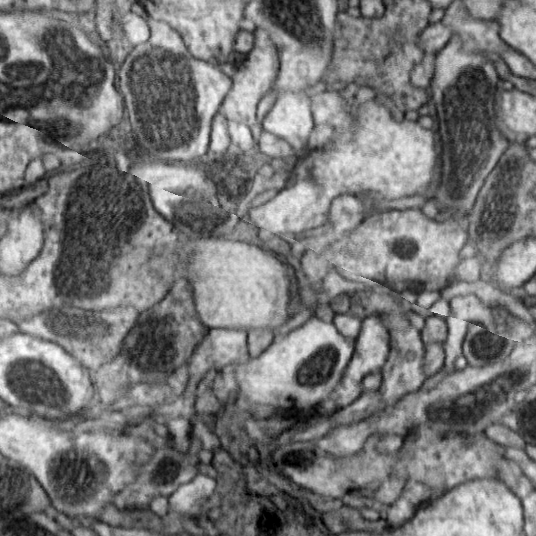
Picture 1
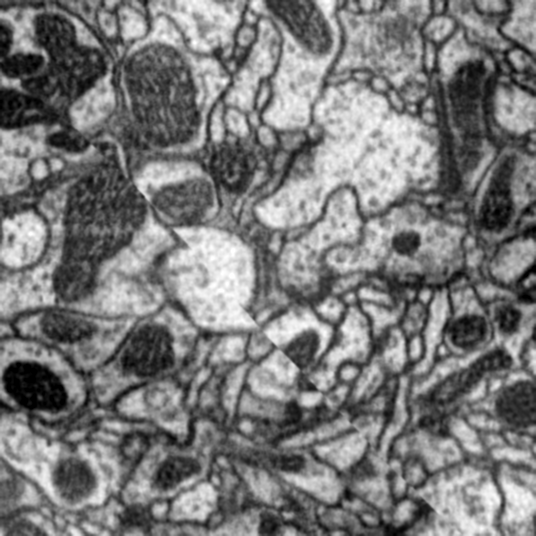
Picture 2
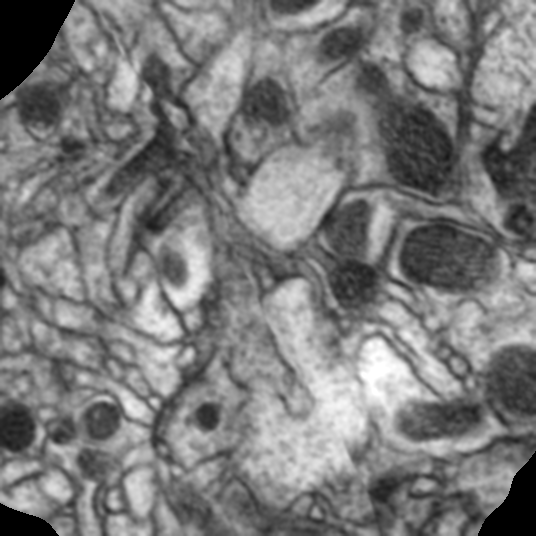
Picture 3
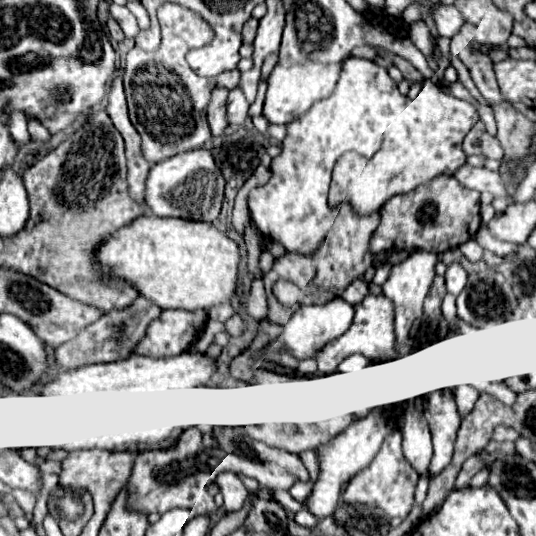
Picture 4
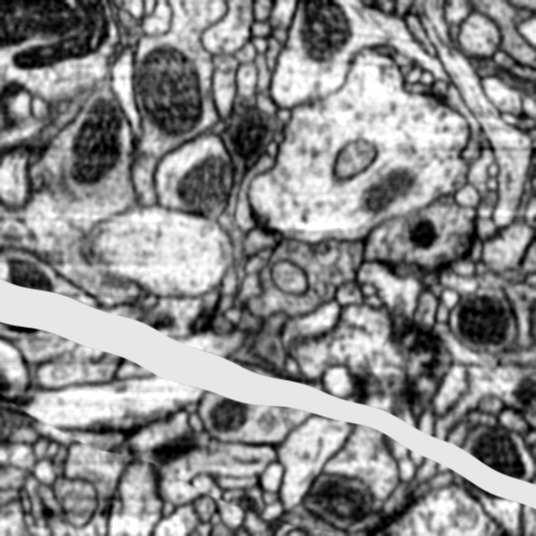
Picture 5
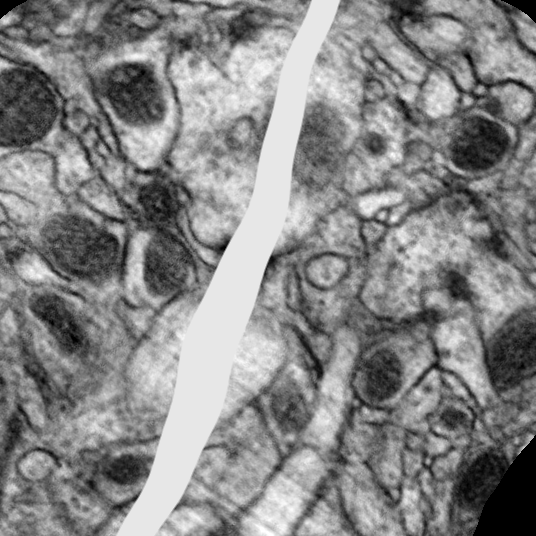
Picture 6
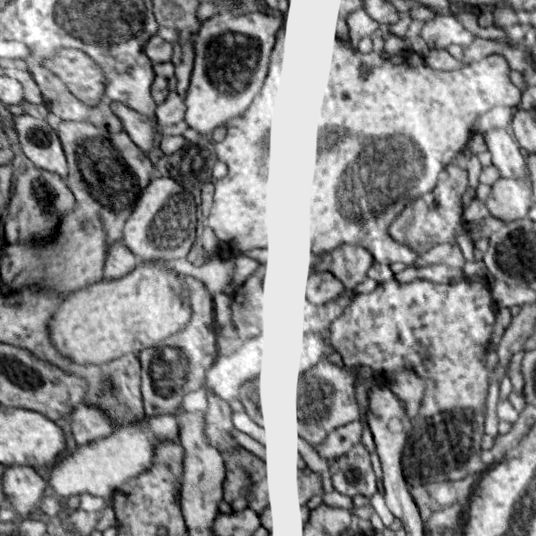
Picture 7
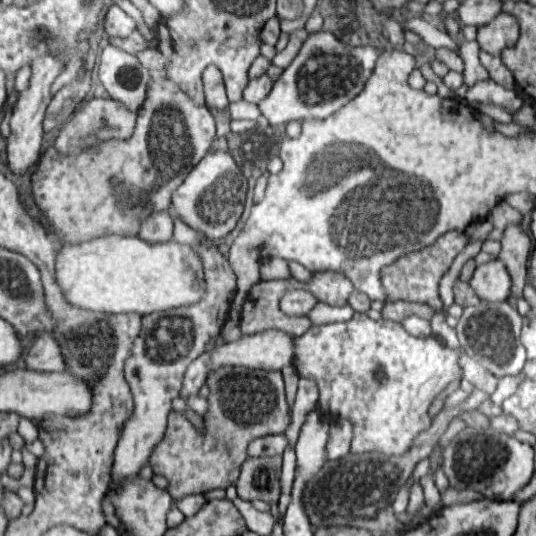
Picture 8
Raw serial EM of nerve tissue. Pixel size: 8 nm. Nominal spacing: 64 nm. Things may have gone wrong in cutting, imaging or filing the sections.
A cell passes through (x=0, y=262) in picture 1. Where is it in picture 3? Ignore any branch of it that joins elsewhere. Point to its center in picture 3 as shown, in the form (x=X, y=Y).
(x=433, y=65)

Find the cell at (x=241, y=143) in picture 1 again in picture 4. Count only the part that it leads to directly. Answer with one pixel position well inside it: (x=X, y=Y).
(x=238, y=108)

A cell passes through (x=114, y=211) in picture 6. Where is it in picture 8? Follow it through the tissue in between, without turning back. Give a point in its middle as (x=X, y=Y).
(x=215, y=91)

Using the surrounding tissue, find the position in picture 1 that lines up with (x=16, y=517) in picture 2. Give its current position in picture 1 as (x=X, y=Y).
(x=16, y=512)

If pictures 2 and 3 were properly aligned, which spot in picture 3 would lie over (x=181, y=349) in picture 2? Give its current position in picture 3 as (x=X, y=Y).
(x=251, y=136)

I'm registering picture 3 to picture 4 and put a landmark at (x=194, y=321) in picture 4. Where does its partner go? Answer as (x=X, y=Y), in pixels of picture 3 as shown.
(x=244, y=169)

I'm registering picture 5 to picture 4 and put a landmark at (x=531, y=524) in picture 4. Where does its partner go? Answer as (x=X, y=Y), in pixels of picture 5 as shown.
(x=508, y=520)

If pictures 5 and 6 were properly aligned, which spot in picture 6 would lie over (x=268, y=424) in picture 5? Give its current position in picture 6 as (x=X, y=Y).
(x=414, y=357)

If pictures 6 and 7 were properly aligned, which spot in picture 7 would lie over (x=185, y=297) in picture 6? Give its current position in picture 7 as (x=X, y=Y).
(x=166, y=266)

